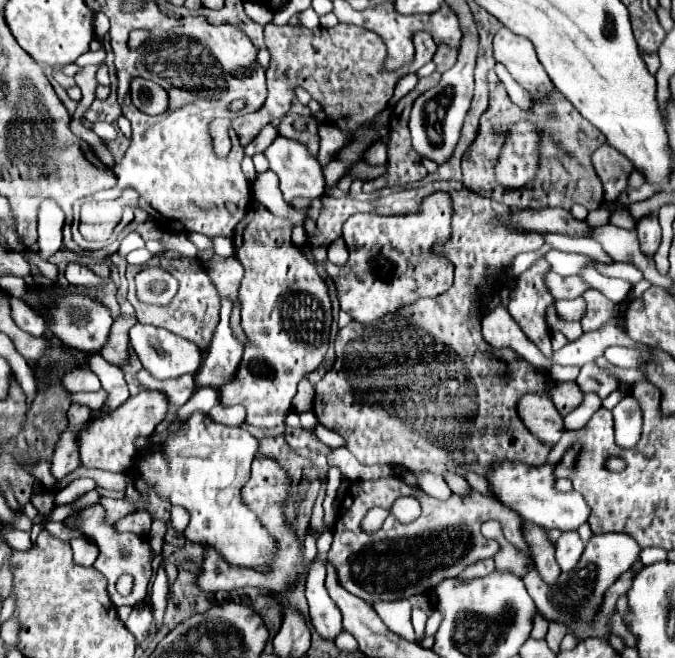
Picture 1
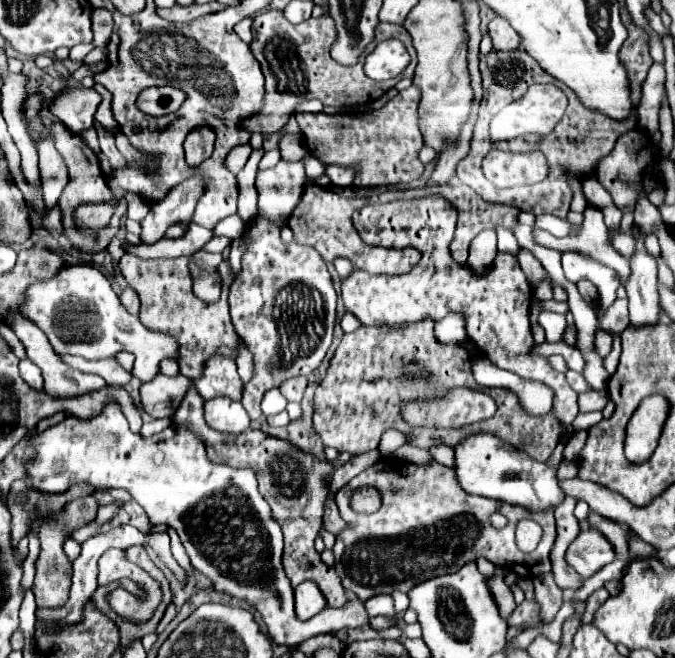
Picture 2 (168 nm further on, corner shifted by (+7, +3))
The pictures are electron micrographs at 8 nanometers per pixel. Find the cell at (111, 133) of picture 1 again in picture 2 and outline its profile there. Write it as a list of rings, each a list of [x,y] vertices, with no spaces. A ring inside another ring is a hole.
[[[86,88],[64,90],[54,100],[50,110],[72,132],[82,134],[82,132],[94,128],[94,114],[96,114],[96,108],[98,108],[100,100],[102,100],[102,96],[94,88],[90,88],[90,90],[86,90]]]

